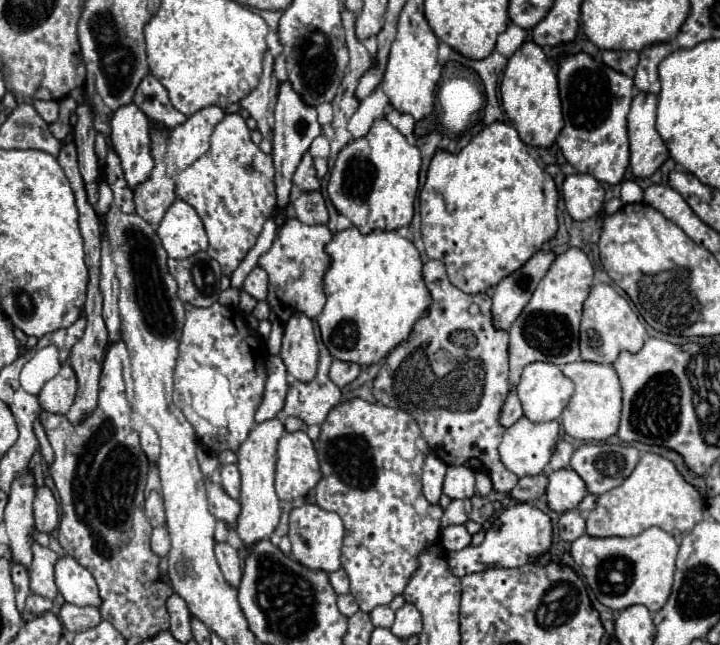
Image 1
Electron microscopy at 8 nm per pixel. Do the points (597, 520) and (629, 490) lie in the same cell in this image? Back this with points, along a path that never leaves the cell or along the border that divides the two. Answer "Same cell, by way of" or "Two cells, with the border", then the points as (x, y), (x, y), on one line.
Same cell, by way of (611, 524)

